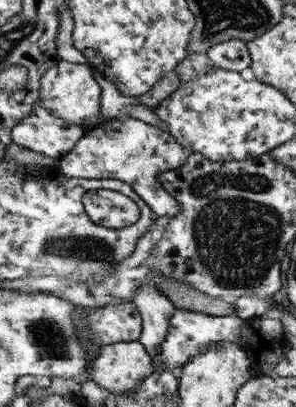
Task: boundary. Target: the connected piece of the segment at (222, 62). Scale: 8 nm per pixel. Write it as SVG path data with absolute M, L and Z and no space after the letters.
M239 38L212 45L206 54L215 66L237 72L251 66L252 62L246 41Z

